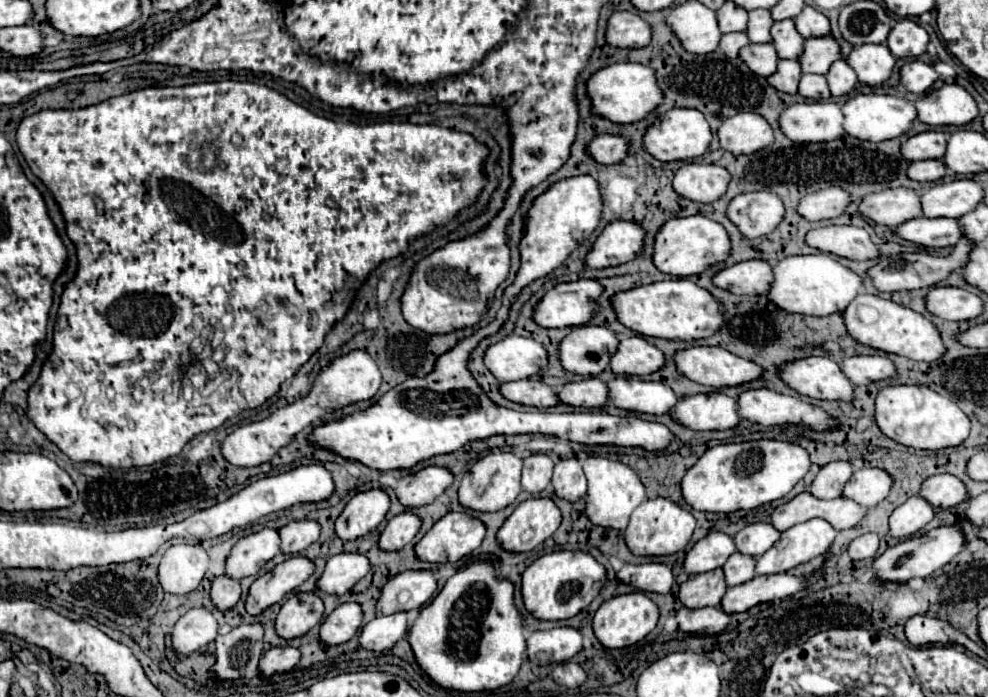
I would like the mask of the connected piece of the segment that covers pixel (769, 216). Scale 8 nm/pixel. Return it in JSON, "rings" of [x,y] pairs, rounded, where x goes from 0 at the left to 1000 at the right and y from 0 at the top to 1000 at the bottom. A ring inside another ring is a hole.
{"rings":[[[776,274],[752,277],[736,294],[738,317],[756,343],[766,343],[780,334],[793,314],[793,291],[788,283]]]}

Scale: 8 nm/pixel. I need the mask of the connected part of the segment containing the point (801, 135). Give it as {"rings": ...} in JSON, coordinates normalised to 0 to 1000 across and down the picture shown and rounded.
{"rings":[[[807,148],[788,165],[795,197],[807,205],[843,202],[853,191],[853,162],[847,148]]]}

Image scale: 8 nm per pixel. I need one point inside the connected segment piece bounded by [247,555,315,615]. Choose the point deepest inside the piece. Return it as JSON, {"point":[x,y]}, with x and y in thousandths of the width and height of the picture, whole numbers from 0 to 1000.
{"point":[276,841]}

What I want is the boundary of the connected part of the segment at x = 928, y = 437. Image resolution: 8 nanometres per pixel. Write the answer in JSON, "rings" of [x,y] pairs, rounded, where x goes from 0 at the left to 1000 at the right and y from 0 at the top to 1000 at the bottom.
{"rings":[[[898,552],[886,570],[888,613],[906,636],[922,644],[956,644],[973,638],[981,624],[981,598],[959,570],[934,552]]]}

